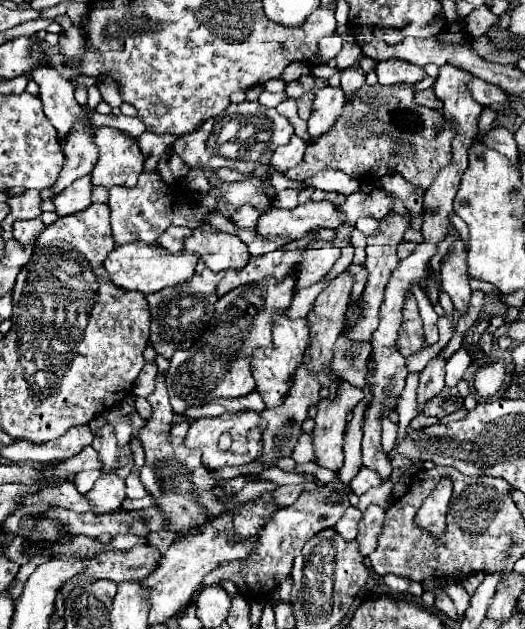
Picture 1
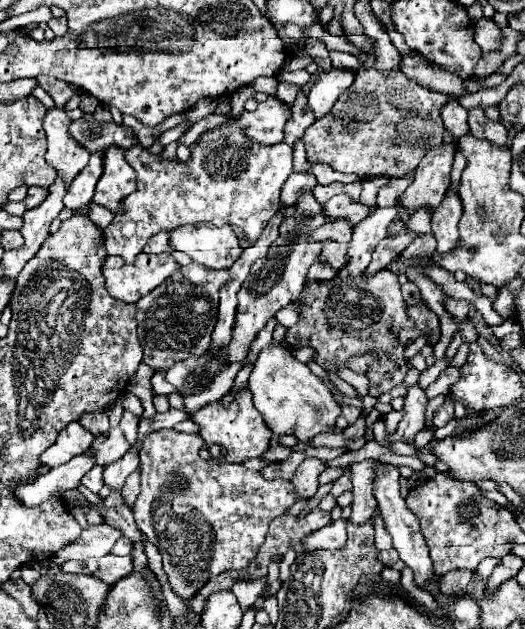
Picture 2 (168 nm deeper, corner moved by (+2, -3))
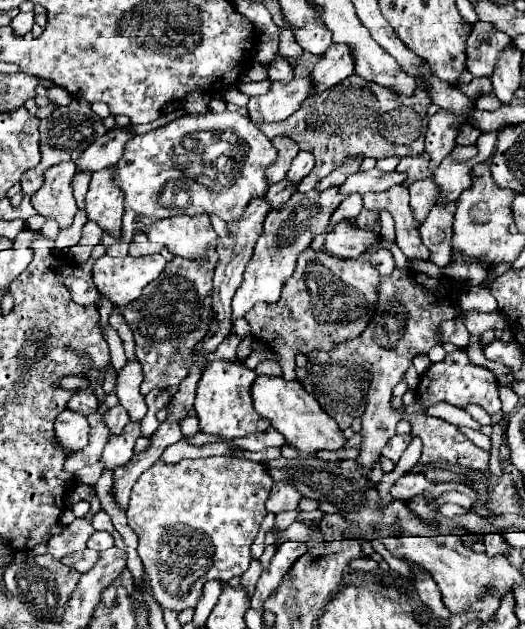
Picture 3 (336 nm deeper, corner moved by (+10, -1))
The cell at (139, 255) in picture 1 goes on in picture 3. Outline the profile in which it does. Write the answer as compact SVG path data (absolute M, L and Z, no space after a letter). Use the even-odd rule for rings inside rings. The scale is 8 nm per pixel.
M104 255L94 263L92 277L98 291L110 299L116 307L126 307L140 297L142 289L154 281L164 269L166 259L162 255L130 257L124 259Z

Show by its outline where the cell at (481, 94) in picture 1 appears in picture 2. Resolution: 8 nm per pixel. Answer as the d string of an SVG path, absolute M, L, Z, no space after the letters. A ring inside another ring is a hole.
M412 55L412 57L402 57L402 65L400 65L402 73L414 81L418 81L420 85L432 89L432 91L440 91L440 93L448 93L454 97L464 97L468 95L466 91L466 81L462 77L456 77L444 69L438 69L436 65L430 65L426 57Z

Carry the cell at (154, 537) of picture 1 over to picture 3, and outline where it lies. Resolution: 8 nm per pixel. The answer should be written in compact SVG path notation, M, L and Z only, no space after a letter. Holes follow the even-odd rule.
M94 531L92 537L88 539L88 547L90 549L96 549L96 551L104 551L104 549L108 549L112 545L114 545L114 539L106 531Z

